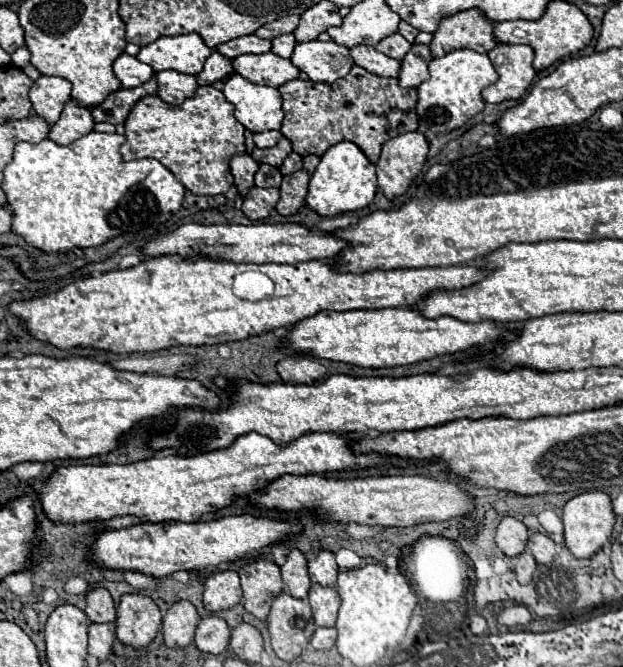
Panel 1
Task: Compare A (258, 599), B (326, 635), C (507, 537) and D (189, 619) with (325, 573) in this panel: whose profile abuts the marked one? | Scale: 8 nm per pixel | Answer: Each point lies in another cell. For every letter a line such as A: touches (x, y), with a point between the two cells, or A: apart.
A: apart
B: apart
C: apart
D: apart

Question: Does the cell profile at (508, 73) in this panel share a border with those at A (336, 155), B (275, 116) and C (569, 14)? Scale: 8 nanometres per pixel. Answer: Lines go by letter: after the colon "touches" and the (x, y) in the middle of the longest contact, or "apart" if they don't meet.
A: apart
B: apart
C: touches (529, 46)

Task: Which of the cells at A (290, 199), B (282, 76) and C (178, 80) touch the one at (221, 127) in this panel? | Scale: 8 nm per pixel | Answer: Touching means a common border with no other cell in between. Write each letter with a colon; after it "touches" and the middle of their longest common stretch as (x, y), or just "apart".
A: apart
B: apart
C: touches (177, 104)

